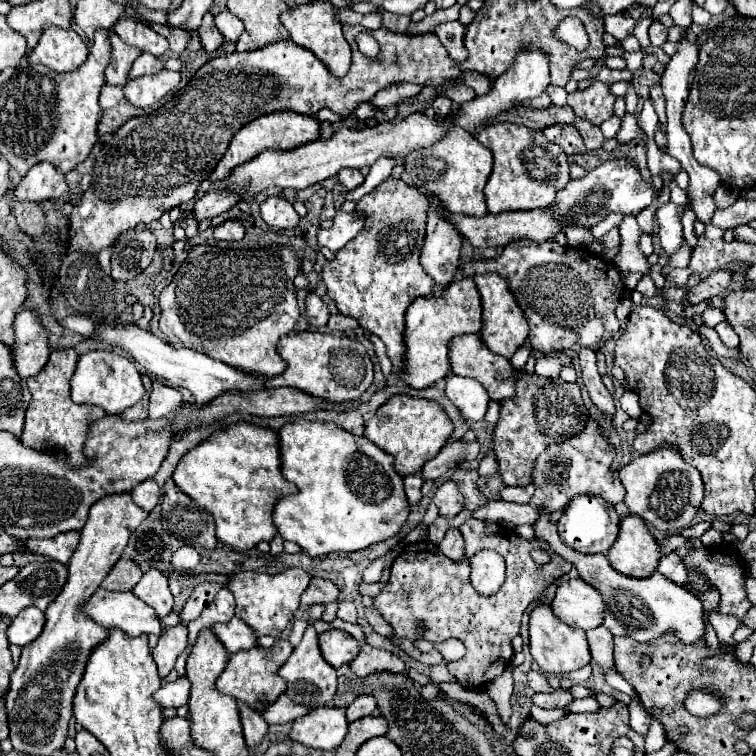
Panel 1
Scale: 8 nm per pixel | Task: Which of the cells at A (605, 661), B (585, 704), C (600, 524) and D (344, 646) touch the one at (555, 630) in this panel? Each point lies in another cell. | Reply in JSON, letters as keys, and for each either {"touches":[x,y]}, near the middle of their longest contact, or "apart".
{"A":{"touches":[588,644]},"B":"apart","C":"apart","D":"apart"}

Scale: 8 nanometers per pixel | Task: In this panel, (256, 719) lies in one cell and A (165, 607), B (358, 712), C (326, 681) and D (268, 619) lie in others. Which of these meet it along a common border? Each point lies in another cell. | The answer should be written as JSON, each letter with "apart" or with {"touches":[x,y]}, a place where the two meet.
{"A":"apart","B":"apart","C":"apart","D":"apart"}

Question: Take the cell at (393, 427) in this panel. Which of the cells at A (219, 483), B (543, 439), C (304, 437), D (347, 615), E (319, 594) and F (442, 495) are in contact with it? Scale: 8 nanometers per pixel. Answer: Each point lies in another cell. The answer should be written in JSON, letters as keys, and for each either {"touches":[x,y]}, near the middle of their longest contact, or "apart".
{"A":"apart","B":"apart","C":{"touches":[387,451]},"D":"apart","E":"apart","F":"apart"}

